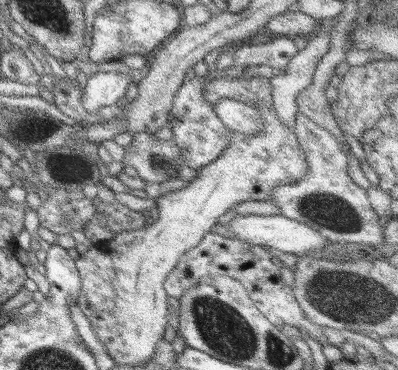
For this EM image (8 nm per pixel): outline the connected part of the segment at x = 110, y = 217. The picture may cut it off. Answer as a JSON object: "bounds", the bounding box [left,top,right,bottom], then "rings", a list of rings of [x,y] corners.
{"bounds":[84,185,147,244],"rings":[[[104,185],[96,186],[98,195],[93,199],[94,217],[85,226],[84,234],[94,244],[111,240],[127,230],[140,230],[147,220],[140,212],[123,206],[115,198],[114,191]]]}

